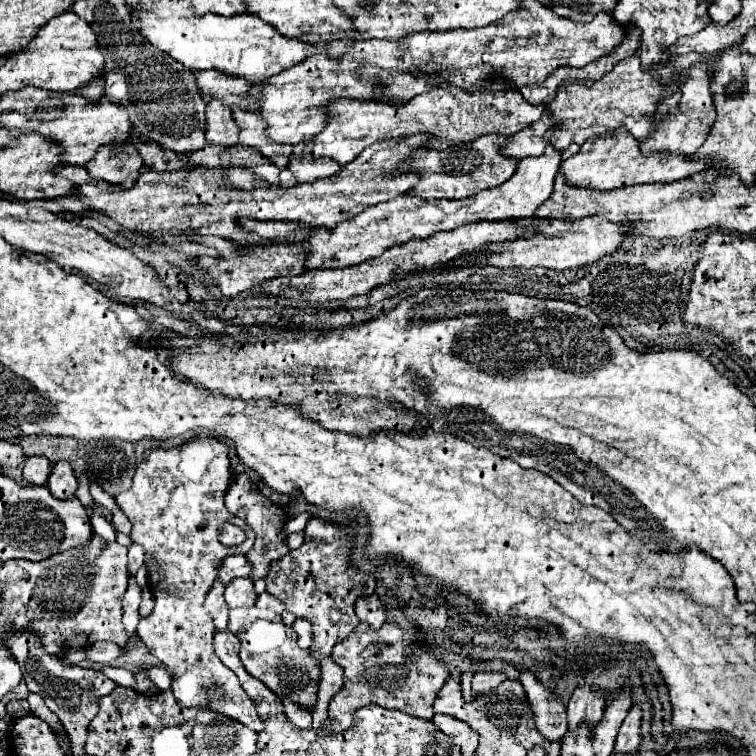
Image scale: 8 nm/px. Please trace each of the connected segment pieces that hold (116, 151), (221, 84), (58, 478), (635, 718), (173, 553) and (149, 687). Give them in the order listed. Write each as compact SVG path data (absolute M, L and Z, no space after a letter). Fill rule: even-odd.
M102 146L98 154L86 164L86 170L96 180L106 180L112 184L134 182L140 174L142 158L132 146Z
M216 70L196 72L196 80L198 80L198 90L206 102L210 98L220 98L228 106L240 106L240 108L248 110L250 102L244 98L246 98L246 92L250 90L252 82L246 82L242 78L232 78L232 76L220 74Z
M58 462L58 464L54 464L46 488L48 488L50 494L54 494L54 498L58 498L58 500L72 498L74 492L76 492L76 476L74 476L74 472L72 472L72 466L70 466L68 462Z
M632 706L632 710L628 712L628 716L622 722L620 732L616 736L614 754L630 754L638 748L638 744L640 744L640 720L642 720L640 708Z
M200 434L180 448L172 448L172 450L156 448L148 452L142 464L136 468L132 488L116 496L116 502L132 522L132 532L130 532L132 540L144 548L144 554L146 554L144 566L148 570L150 588L154 588L154 608L146 618L140 620L138 636L148 646L150 654L154 654L170 670L172 674L170 688L178 704L188 706L188 708L206 708L218 714L226 714L242 722L250 730L260 732L262 720L258 718L252 700L242 690L234 672L222 666L220 658L214 654L212 636L216 628L208 612L204 612L204 596L216 578L216 572L214 572L216 564L228 554L246 554L254 544L252 528L240 518L232 516L224 506L224 494L230 484L230 478L232 474L230 474L230 464L228 464L228 448L218 438ZM226 522L232 522L238 528L246 530L248 538L244 544L238 544L238 546L220 544L218 534Z
M136 672L136 690L140 692L140 694L154 694L154 692L158 692L156 690L156 686L146 678L146 674L144 672Z

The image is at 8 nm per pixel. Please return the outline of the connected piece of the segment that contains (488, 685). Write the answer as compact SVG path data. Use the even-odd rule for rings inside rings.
M478 672L472 678L472 694L486 694L488 690L496 690L506 680L504 674L492 674L492 672Z

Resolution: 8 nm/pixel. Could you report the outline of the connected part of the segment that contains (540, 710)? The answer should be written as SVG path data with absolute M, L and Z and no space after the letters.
M522 670L518 680L522 682L522 686L526 690L536 728L550 742L558 742L568 732L566 706L562 704L562 700L556 694L552 694L544 684L540 684L532 672Z

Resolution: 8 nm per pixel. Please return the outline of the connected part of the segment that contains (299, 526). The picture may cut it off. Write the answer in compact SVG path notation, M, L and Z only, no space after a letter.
M302 513L297 517L290 519L285 527L288 527L288 531L283 529L284 535L290 535L294 532L302 532L305 529L306 523L310 520L311 516L307 513Z

